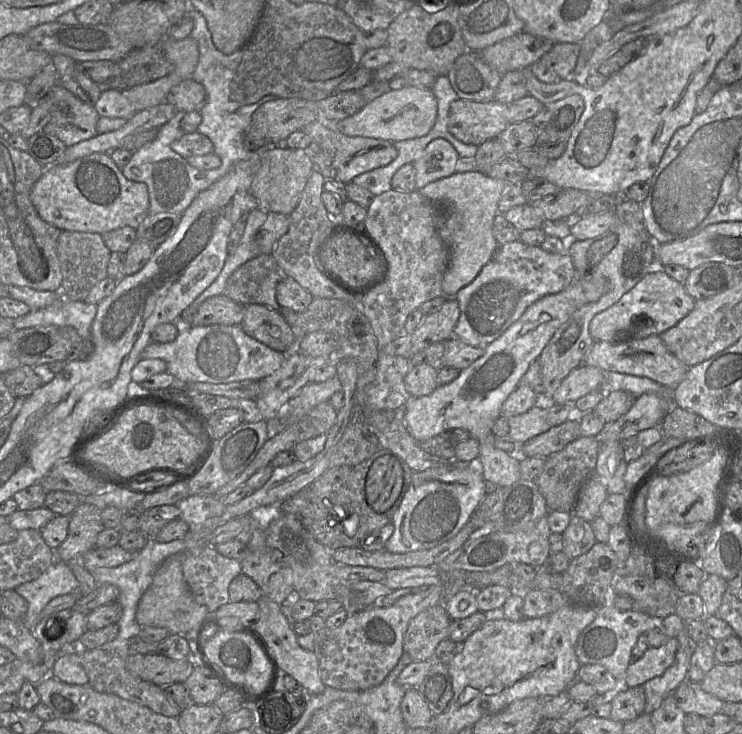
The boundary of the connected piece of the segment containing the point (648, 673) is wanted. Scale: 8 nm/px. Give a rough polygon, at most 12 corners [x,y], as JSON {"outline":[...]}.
{"outline":[[677,638],[648,647],[628,665],[622,687],[640,686],[673,664]]}

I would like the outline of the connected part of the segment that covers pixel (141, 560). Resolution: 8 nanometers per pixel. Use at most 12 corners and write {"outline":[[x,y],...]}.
{"outline":[[148,537],[117,567],[88,570],[119,589],[118,638],[140,633],[139,601],[159,566],[186,550],[183,539]]}

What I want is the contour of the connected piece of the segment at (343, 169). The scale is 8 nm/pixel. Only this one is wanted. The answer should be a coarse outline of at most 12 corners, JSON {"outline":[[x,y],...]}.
{"outline":[[322,119],[301,130],[326,180],[345,184],[388,165],[390,141],[346,136]]}

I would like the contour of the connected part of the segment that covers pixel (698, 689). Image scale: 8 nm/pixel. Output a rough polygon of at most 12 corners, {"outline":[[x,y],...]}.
{"outline":[[685,680],[672,693],[685,713],[721,713],[724,702]]}

